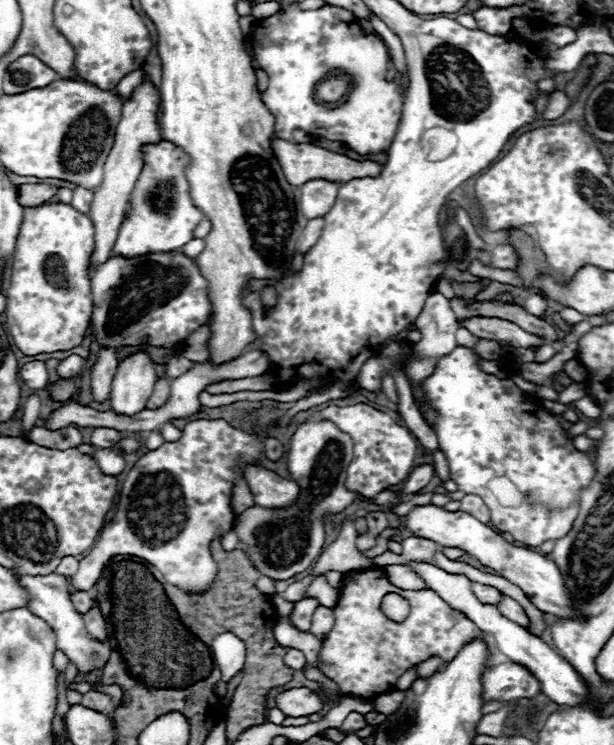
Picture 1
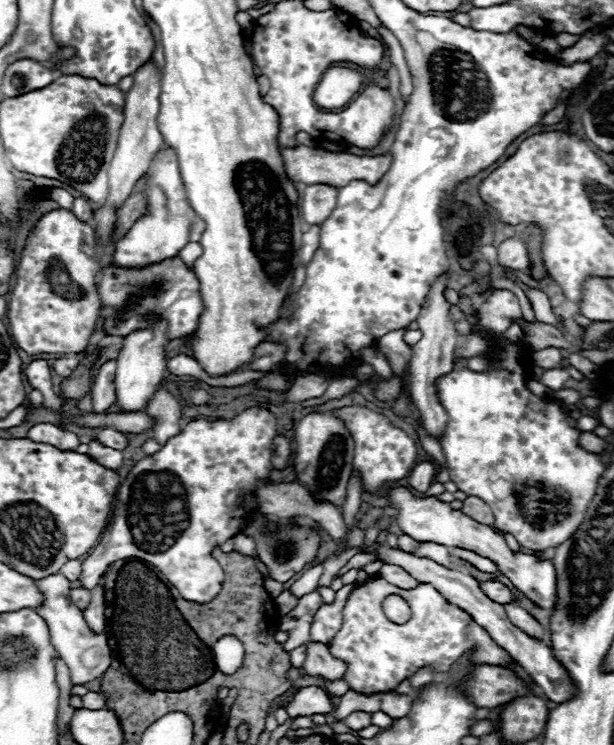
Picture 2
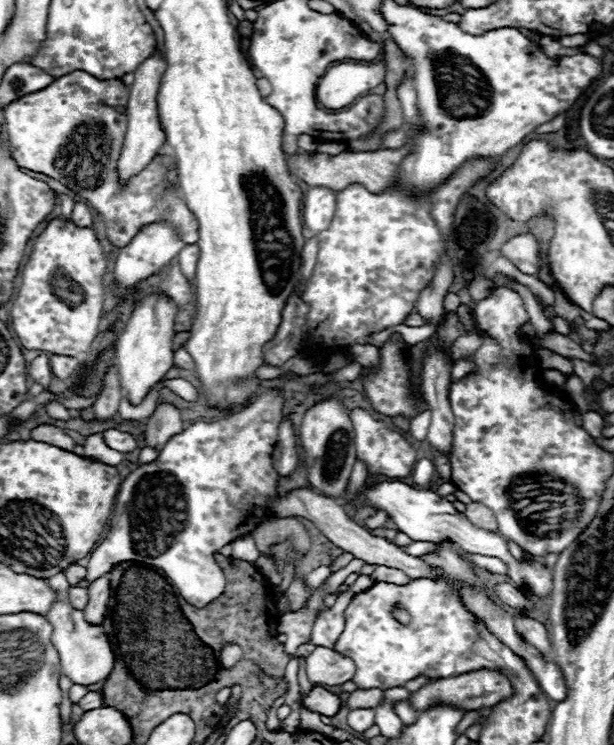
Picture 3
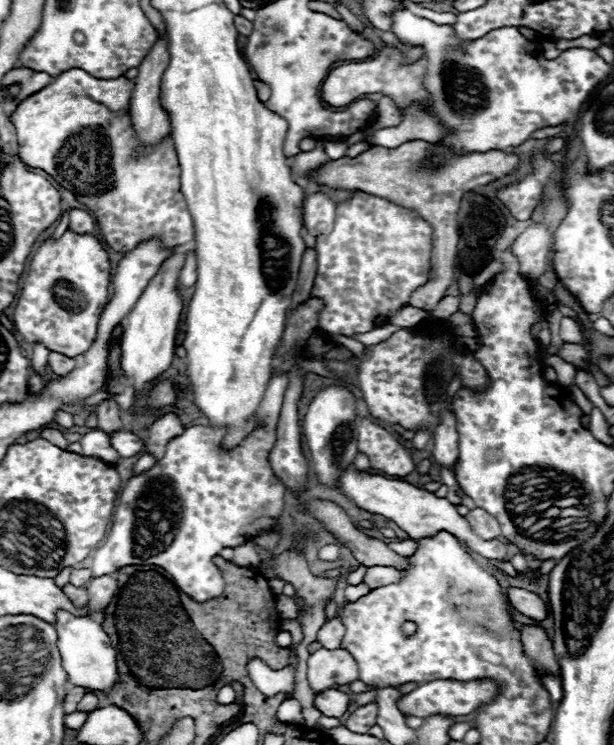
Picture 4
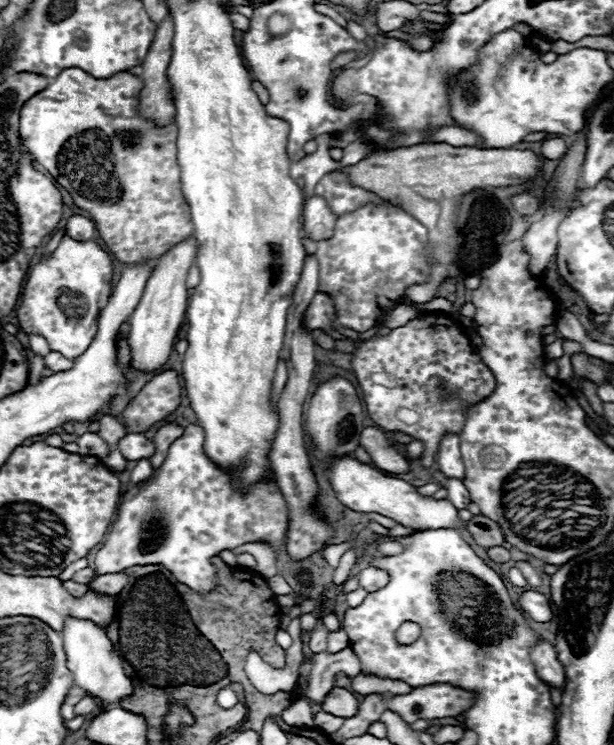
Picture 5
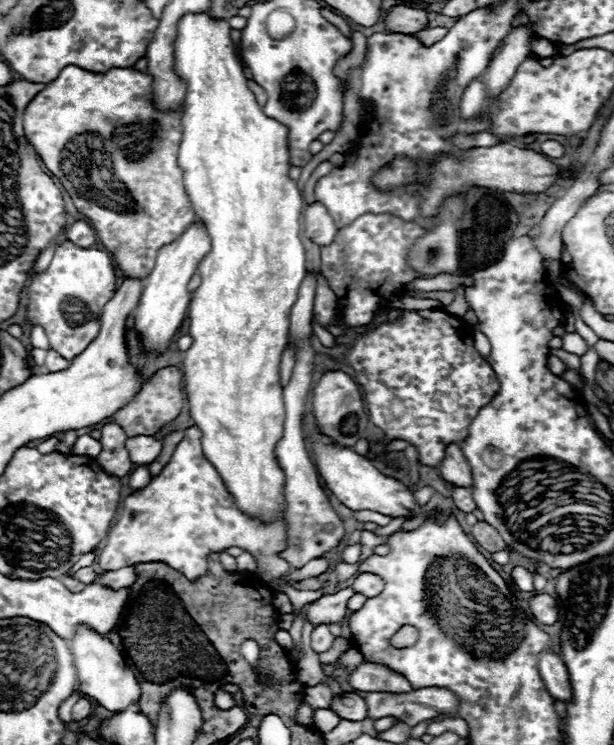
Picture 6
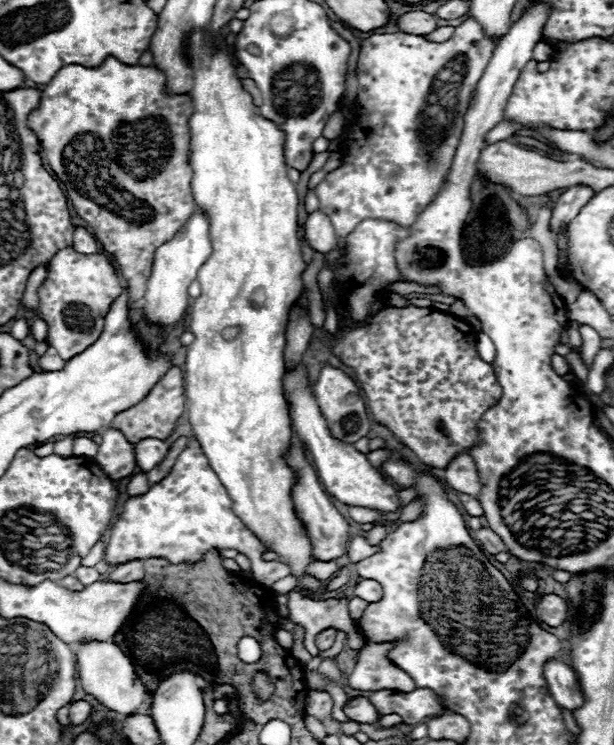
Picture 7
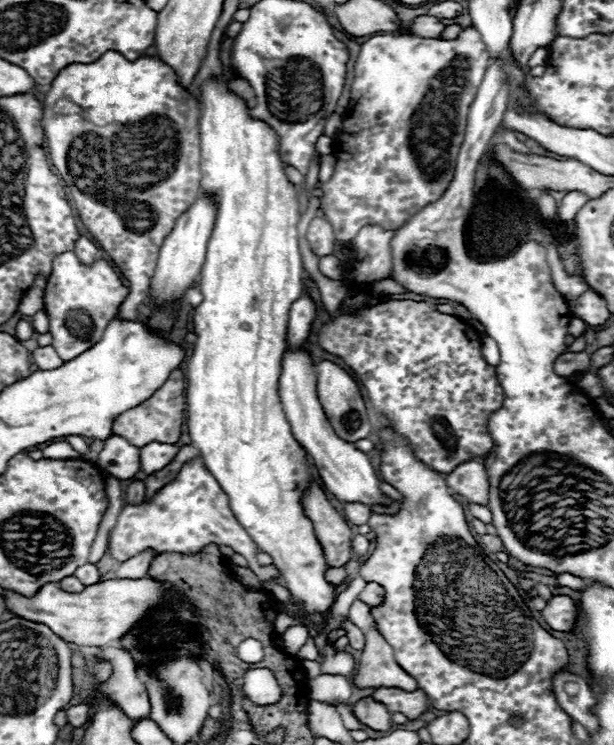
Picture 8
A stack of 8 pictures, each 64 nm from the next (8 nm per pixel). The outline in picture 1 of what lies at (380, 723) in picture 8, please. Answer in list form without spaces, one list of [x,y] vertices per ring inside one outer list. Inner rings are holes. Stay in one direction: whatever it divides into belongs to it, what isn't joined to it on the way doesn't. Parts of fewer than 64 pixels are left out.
[[[292,688],[288,692],[278,694],[276,706],[286,714],[286,716],[310,716],[316,714],[324,708],[324,698],[310,688]]]

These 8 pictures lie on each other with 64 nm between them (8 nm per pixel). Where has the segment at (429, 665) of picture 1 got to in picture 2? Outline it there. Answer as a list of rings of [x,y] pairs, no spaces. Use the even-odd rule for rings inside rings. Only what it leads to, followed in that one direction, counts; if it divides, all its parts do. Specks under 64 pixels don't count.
[[[422,668],[422,670],[418,670],[412,678],[410,678],[410,684],[412,684],[412,688],[422,688],[424,684],[430,684],[434,680],[434,672],[430,672],[428,668]]]

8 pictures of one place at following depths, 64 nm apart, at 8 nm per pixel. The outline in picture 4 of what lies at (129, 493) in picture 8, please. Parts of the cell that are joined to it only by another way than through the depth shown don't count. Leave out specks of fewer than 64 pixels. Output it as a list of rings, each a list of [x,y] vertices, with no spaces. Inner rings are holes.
[[[142,454],[140,458],[138,458],[138,462],[134,464],[134,474],[142,474],[142,472],[146,472],[146,470],[150,470],[152,466],[156,464],[156,460],[154,460],[154,456],[152,454]]]

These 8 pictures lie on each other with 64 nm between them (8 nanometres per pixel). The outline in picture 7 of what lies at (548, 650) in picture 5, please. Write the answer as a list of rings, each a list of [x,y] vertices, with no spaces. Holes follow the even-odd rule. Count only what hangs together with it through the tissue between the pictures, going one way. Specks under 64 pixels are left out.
[[[550,660],[546,664],[544,678],[548,682],[552,698],[556,700],[556,704],[560,708],[566,708],[566,710],[574,712],[586,702],[586,698],[582,694],[582,688],[576,688],[576,686],[580,686],[576,672],[570,666],[562,664],[560,660]]]

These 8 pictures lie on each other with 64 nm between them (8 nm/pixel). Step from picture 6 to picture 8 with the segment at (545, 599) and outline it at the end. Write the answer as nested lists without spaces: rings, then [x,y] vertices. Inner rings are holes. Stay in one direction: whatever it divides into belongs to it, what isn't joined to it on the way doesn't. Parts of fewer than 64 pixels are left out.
[[[554,596],[542,612],[552,630],[572,632],[578,618],[578,604],[570,596]]]

